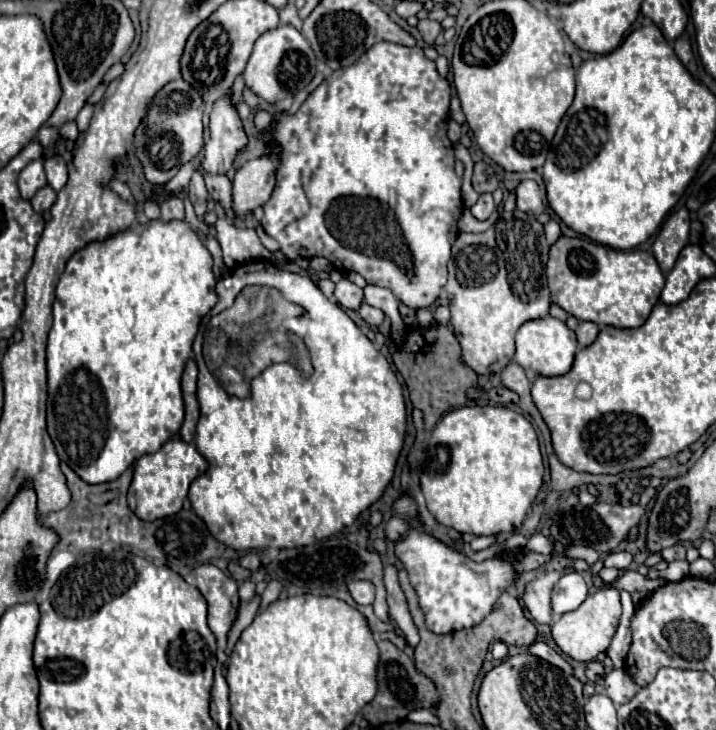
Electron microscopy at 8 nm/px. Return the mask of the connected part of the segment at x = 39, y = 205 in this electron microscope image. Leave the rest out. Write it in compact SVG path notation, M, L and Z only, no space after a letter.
M44 186L34 194L34 198L30 202L36 212L42 212L42 210L48 210L54 200L56 200L56 192L50 186Z

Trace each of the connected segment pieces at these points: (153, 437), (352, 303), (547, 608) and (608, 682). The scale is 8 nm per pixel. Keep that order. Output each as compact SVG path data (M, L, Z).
M146 220L136 224L134 228L116 232L100 242L90 242L82 250L78 250L66 264L66 270L60 276L56 286L54 300L54 326L48 334L48 432L56 446L58 456L64 456L68 466L88 484L102 484L116 480L128 466L134 464L140 456L158 450L166 440L170 440L182 426L184 420L184 402L180 376L184 364L192 356L192 342L198 334L198 326L206 312L218 302L214 290L214 272L212 272L212 254L206 250L196 230L184 220Z
M342 278L342 280L336 284L334 296L336 296L336 300L338 300L340 306L350 308L350 310L358 310L360 304L362 304L362 300L364 300L362 288L358 288L356 284L352 284L348 278Z
M548 570L526 586L524 602L526 602L526 608L532 614L534 622L538 622L538 624L552 624L550 594L552 594L552 588L558 582L558 578L560 578L558 570Z
M614 668L604 676L604 688L616 706L628 702L638 692L638 686L632 682L632 676L622 668Z

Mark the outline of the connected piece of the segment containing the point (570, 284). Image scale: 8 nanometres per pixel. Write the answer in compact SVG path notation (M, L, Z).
M560 236L550 248L546 274L552 302L568 314L580 320L592 320L598 326L642 326L664 288L664 274L650 252L612 250L586 238Z

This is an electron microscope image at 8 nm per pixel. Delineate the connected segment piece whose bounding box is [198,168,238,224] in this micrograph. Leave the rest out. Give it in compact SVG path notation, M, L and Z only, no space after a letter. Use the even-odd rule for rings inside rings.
M198 168L198 172L202 174L210 196L212 196L214 200L218 200L218 202L224 206L226 216L228 216L234 224L238 224L236 218L232 218L232 182L230 182L226 176L222 176L222 174L208 174L208 172L202 170L202 168Z

